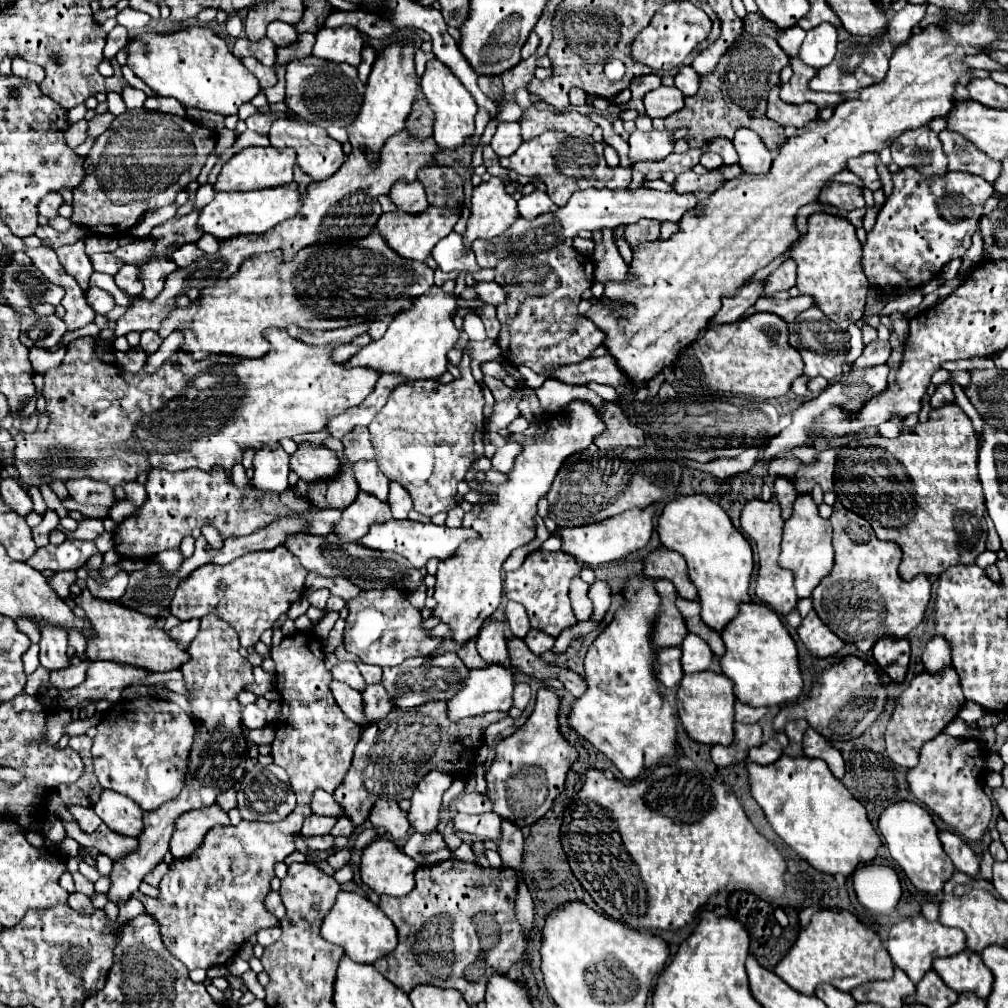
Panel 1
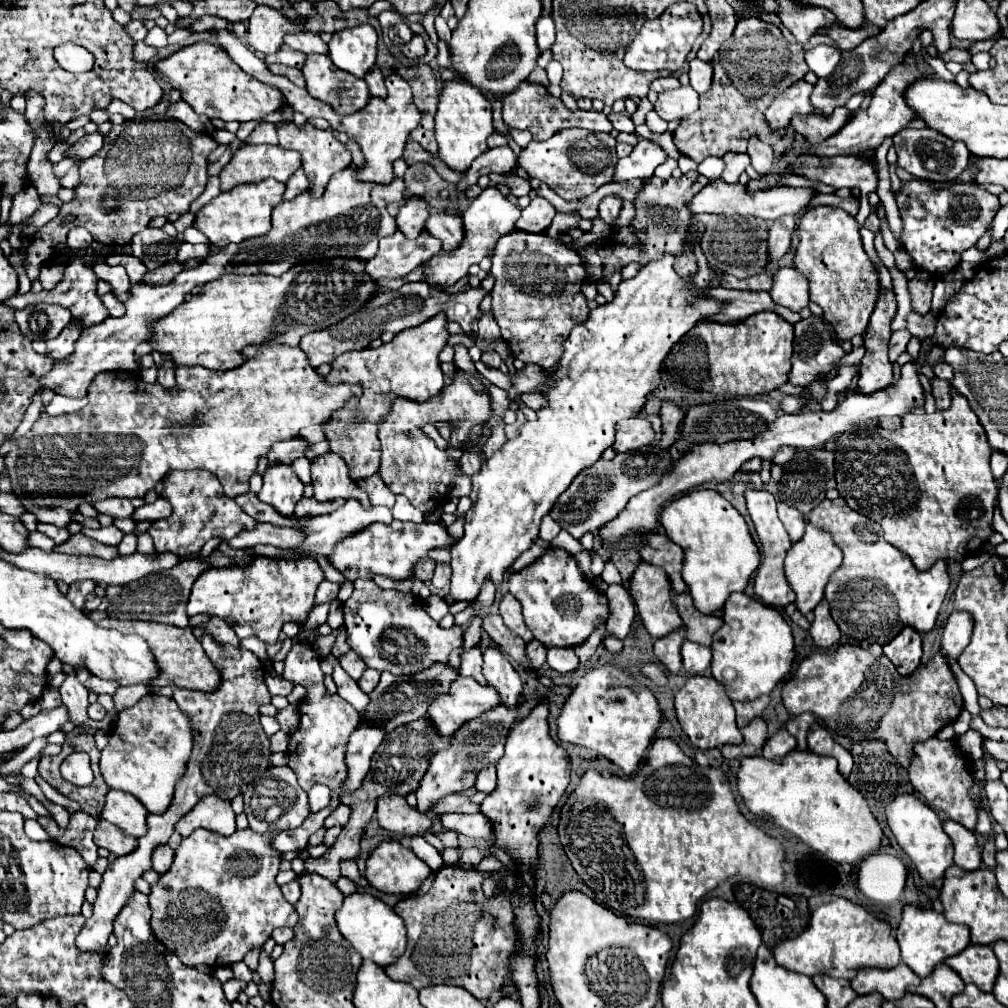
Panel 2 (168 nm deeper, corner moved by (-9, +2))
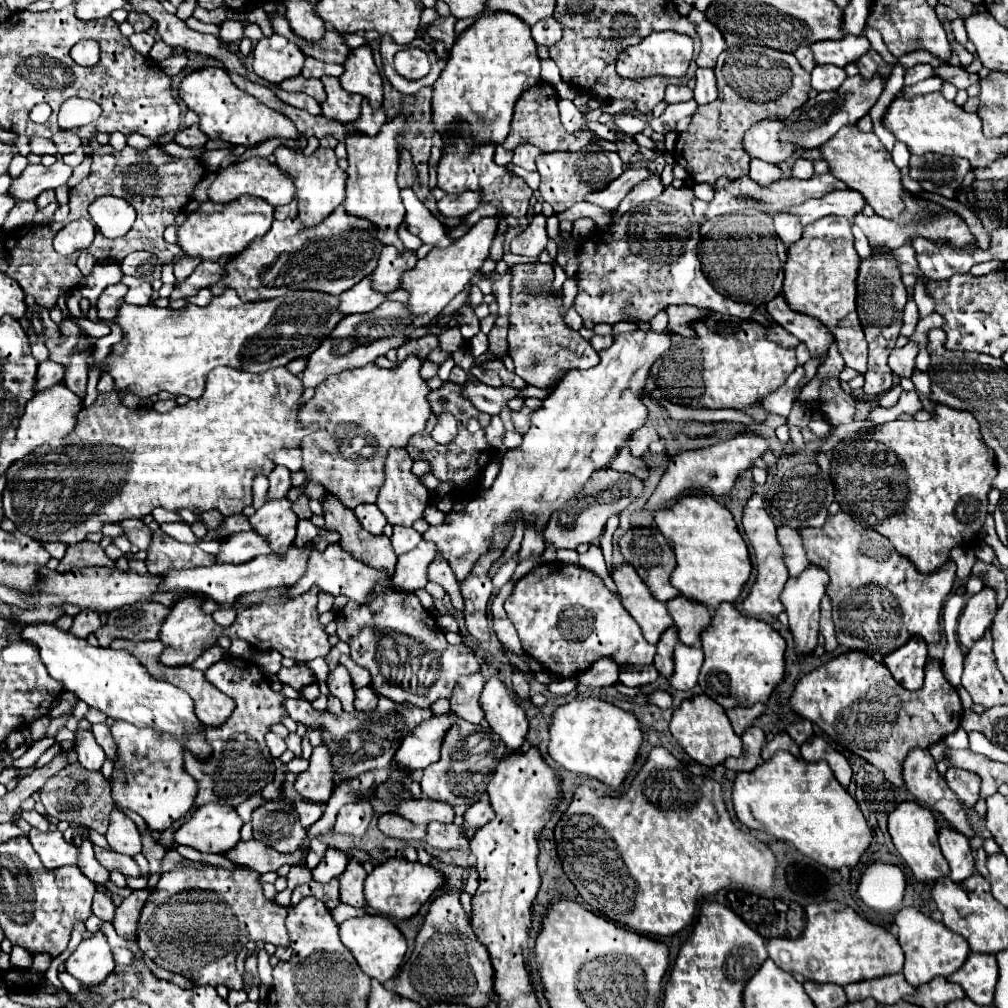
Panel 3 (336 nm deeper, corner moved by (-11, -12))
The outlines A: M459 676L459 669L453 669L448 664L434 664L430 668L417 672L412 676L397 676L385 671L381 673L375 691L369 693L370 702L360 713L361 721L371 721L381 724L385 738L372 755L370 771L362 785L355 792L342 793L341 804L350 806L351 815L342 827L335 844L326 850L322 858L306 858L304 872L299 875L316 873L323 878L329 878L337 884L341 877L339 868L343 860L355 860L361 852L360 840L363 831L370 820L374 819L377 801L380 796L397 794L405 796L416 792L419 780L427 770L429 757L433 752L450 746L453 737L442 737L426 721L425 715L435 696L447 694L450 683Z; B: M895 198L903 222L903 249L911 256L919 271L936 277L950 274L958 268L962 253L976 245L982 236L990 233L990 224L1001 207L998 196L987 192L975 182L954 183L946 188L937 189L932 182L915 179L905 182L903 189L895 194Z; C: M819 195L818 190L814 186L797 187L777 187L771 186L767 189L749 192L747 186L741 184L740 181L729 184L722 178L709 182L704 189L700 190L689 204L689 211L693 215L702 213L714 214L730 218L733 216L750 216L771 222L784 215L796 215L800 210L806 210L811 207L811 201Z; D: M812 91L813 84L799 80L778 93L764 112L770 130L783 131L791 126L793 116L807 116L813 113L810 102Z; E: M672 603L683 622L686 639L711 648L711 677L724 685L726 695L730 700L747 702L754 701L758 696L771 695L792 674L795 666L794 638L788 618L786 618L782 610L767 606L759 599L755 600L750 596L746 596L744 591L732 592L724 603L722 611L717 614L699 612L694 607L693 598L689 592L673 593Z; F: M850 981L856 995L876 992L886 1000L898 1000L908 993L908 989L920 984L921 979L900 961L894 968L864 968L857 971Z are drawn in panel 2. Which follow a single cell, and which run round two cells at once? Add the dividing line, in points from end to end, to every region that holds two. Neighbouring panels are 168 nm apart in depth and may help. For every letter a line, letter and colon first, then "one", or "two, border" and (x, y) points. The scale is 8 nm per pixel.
A: two, border (424, 717), (398, 725), (385, 734)
B: one
C: one
D: one
E: two, border (720, 613), (722, 623), (713, 632), (709, 646)
F: one

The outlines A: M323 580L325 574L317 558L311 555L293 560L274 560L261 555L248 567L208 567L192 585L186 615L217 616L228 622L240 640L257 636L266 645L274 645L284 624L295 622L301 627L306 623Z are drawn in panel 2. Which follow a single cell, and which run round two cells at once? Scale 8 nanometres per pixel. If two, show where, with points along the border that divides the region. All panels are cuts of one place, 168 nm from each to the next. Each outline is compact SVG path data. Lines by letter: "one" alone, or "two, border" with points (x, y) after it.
A: one

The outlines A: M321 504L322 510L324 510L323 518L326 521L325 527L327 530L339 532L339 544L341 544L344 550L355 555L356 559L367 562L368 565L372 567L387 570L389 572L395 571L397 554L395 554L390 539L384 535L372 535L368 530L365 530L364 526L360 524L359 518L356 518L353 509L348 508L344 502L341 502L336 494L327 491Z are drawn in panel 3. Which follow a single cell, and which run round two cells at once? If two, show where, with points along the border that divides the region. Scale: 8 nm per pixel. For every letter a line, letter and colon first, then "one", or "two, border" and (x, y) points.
A: one

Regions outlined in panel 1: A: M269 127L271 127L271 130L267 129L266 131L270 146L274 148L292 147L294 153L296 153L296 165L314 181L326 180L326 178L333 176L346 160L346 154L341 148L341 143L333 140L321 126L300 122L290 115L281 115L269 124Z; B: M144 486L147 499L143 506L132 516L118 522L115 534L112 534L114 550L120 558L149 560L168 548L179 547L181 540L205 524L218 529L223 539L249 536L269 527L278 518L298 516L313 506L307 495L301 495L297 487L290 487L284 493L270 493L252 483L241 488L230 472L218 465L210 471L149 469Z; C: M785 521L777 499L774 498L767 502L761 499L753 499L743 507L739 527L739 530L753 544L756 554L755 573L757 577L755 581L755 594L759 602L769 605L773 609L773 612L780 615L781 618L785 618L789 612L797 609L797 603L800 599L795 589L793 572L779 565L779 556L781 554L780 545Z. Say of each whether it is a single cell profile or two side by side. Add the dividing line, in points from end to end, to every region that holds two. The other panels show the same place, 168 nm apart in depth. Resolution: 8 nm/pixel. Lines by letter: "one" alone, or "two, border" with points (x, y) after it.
A: one
B: one
C: one

